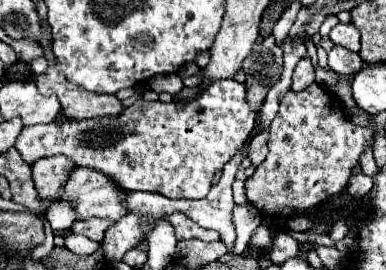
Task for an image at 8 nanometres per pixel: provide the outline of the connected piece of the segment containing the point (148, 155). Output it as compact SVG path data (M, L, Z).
M220 79L208 85L200 99L192 101L172 101L148 103L144 99L134 101L118 117L92 117L92 119L60 119L48 125L26 125L18 139L16 149L22 159L30 165L44 155L66 155L76 165L96 169L112 179L124 191L152 191L162 193L170 199L200 199L206 197L212 187L212 177L244 147L246 139L256 127L258 113L250 107L246 99L246 85L236 79Z

